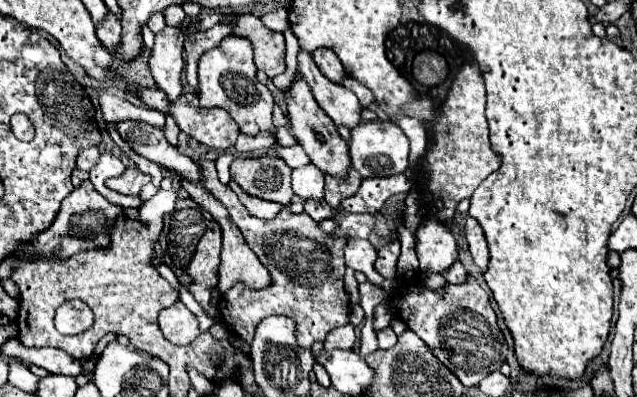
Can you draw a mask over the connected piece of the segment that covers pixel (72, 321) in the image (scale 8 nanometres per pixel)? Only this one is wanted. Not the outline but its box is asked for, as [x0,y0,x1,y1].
[54,299,93,335]

